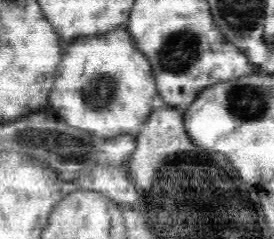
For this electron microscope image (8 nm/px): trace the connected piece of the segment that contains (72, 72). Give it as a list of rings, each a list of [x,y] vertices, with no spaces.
[[[121,27],[103,35],[74,39],[67,46],[57,68],[48,108],[54,108],[64,124],[86,130],[92,138],[111,139],[135,133],[162,106],[164,102],[146,55]]]

